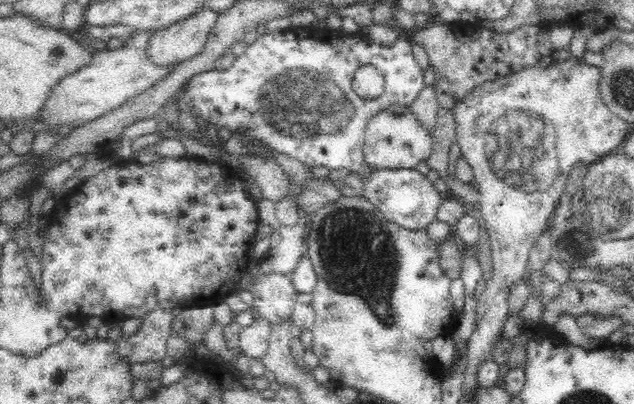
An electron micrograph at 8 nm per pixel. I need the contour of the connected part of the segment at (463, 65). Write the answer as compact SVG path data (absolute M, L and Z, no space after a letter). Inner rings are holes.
M436 18L412 35L412 44L425 48L429 65L434 69L435 93L440 107L453 110L465 95L478 85L517 73L524 67L538 65L542 57L537 46L539 27L524 26L509 34L488 31L479 25L445 24Z

